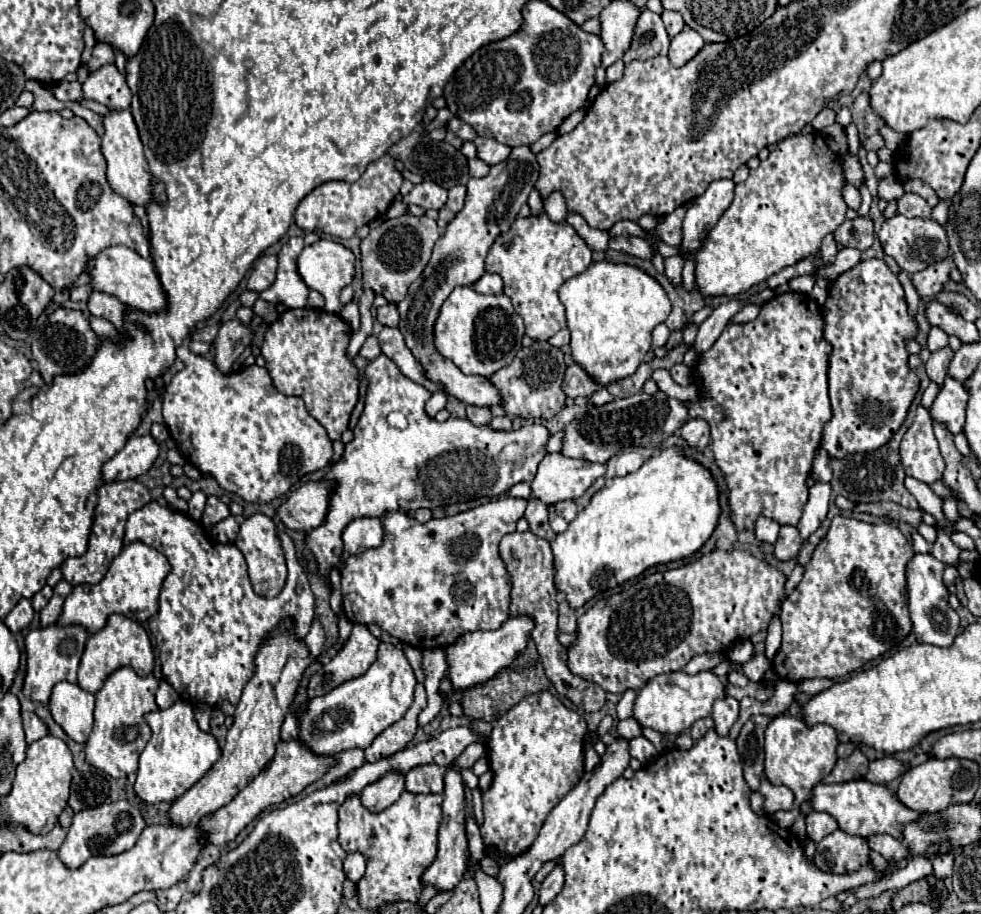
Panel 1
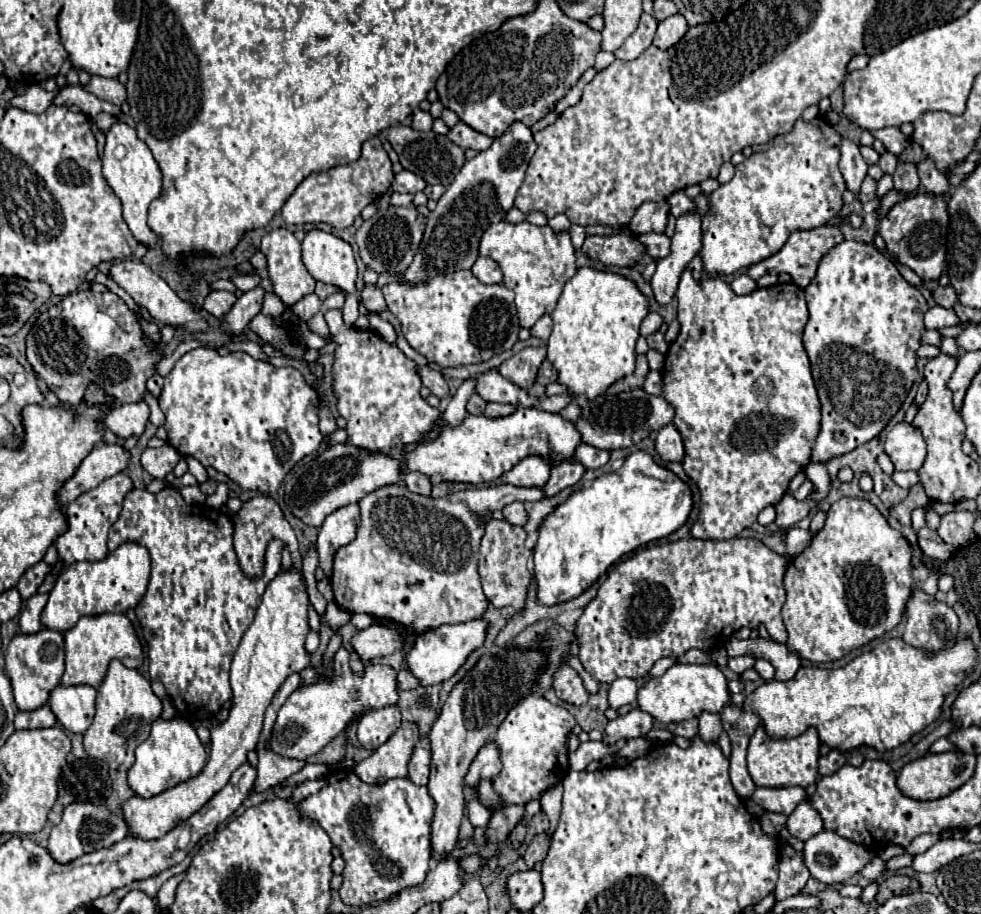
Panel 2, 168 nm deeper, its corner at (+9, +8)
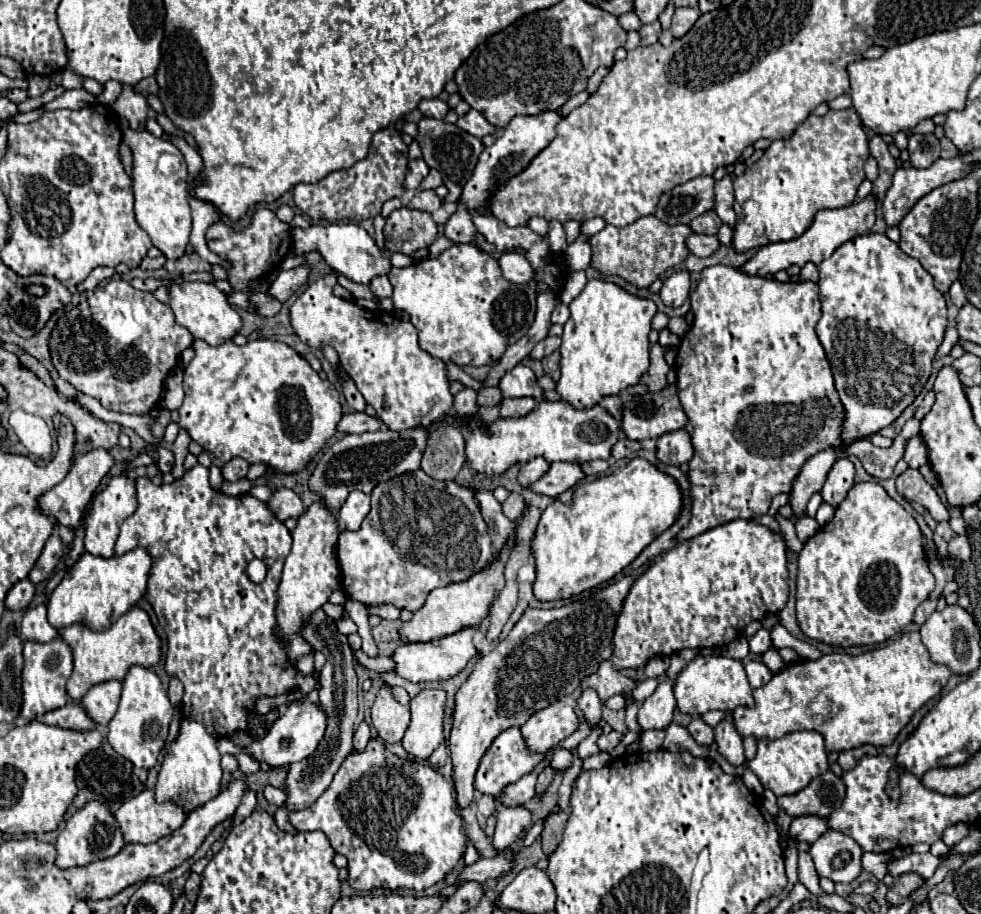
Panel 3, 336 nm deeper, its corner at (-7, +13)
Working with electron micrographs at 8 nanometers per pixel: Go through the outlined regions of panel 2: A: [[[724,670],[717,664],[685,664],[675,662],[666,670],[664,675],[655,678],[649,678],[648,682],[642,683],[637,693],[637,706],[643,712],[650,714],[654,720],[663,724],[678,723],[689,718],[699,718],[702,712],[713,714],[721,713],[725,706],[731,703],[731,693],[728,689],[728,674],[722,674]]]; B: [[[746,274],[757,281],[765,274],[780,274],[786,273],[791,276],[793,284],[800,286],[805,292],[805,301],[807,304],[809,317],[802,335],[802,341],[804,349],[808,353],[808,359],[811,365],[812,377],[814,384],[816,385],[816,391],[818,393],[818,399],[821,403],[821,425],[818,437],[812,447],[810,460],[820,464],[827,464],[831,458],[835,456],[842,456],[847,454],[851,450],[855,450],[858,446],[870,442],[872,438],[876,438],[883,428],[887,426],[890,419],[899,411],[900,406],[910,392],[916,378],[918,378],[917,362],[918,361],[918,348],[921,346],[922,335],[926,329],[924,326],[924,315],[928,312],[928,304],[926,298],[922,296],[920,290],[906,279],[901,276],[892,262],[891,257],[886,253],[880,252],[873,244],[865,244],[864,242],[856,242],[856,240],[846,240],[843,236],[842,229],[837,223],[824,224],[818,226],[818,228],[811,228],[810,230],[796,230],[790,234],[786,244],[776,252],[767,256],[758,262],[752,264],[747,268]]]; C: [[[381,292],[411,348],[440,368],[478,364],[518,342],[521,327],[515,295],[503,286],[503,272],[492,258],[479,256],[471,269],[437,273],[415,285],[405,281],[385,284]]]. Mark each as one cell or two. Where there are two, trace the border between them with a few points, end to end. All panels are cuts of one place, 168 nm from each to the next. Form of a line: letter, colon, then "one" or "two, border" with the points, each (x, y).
A: one
B: two, border (845, 239), (836, 243), (817, 262), (815, 274), (805, 286), (805, 289)
C: two, border (471, 268), (471, 272), (483, 283), (502, 284)

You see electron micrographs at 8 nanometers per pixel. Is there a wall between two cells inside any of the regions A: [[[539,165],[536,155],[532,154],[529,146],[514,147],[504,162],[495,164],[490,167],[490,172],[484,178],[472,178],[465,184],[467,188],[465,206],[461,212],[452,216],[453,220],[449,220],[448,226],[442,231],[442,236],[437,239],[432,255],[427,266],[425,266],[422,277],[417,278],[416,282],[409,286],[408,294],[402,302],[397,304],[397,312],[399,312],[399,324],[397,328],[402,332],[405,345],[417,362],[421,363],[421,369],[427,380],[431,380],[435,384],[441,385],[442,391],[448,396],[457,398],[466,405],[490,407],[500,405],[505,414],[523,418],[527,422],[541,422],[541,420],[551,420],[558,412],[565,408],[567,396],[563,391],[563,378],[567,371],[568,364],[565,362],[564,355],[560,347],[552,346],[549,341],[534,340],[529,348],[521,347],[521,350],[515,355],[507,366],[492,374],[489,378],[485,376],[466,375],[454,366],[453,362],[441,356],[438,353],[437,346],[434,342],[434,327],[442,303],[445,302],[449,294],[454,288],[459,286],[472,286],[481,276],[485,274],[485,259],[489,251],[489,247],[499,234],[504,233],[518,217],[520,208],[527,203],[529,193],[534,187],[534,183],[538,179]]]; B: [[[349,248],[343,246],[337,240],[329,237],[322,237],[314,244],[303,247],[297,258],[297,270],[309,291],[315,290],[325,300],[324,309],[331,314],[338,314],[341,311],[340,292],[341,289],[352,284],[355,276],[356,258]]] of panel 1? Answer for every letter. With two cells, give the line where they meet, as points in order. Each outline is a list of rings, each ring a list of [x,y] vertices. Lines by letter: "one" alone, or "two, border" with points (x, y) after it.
A: two, border (489, 378), (499, 394), (500, 404)
B: one

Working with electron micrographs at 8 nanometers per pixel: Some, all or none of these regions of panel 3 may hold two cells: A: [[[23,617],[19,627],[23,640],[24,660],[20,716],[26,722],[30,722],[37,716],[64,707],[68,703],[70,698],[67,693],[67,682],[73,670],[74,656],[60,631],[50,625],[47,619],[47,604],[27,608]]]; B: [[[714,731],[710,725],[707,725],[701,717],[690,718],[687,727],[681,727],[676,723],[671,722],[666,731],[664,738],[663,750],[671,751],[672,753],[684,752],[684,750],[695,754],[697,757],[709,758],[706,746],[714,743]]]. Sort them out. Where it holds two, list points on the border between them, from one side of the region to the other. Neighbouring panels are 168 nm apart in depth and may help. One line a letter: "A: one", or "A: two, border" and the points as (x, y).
A: two, border (59, 632), (47, 642), (40, 642), (38, 640), (26, 640), (23, 642)
B: two, border (686, 727), (687, 732), (697, 742), (705, 746)

